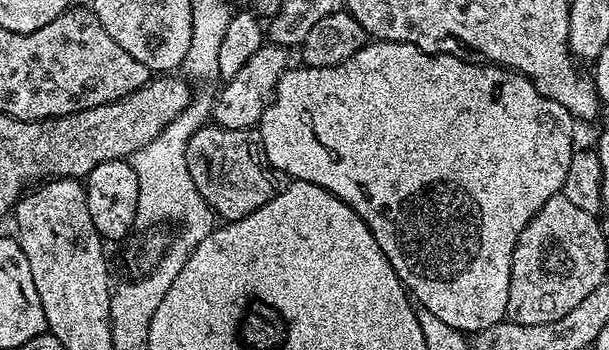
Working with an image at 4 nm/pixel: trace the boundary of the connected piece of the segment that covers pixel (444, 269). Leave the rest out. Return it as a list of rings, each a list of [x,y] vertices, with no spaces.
[[[379,40],[376,42],[368,42],[363,45],[357,53],[353,53],[351,58],[346,61],[339,62],[338,65],[323,66],[322,68],[309,68],[306,66],[290,67],[277,83],[275,91],[272,93],[271,99],[265,106],[265,112],[259,121],[259,139],[262,148],[265,150],[265,159],[269,161],[274,169],[277,168],[281,172],[286,172],[289,178],[293,180],[302,180],[303,182],[311,182],[315,186],[319,186],[323,190],[327,190],[335,198],[339,198],[347,206],[351,206],[351,210],[355,210],[355,214],[359,214],[359,218],[363,218],[363,222],[371,230],[371,234],[375,238],[375,242],[379,242],[379,250],[383,250],[383,254],[387,254],[387,262],[391,262],[391,266],[395,270],[395,274],[401,279],[402,284],[411,293],[412,299],[416,301],[420,307],[426,308],[442,322],[447,322],[448,326],[457,328],[464,334],[472,334],[483,330],[487,326],[495,326],[506,319],[505,311],[507,310],[507,294],[511,286],[511,258],[515,246],[519,242],[519,234],[523,234],[523,230],[527,226],[527,222],[531,222],[531,218],[536,212],[546,204],[553,196],[558,195],[563,186],[563,178],[567,178],[567,165],[571,162],[571,154],[575,151],[573,144],[573,124],[575,125],[575,117],[571,115],[563,106],[559,106],[559,102],[555,102],[551,98],[547,98],[543,94],[539,94],[539,90],[533,85],[533,81],[528,76],[522,76],[520,72],[515,72],[507,68],[502,68],[492,62],[476,62],[472,64],[469,60],[460,60],[462,57],[457,54],[434,54],[419,50],[413,44],[404,44],[403,42],[395,42],[394,40]]]

